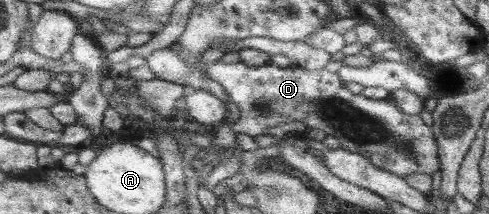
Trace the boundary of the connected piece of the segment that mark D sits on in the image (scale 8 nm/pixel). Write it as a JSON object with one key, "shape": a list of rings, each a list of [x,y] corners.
{"shape":[[[203,56],[198,59],[198,69],[222,83],[239,107],[240,119],[231,127],[237,134],[268,135],[273,127],[302,121],[310,128],[334,135],[343,148],[353,154],[365,155],[375,167],[402,178],[411,176],[411,173],[432,176],[440,170],[436,139],[419,114],[403,113],[389,98],[372,99],[353,93],[338,72],[325,68],[315,71],[294,66],[283,68],[276,64],[253,67],[243,61],[206,64]]]}

